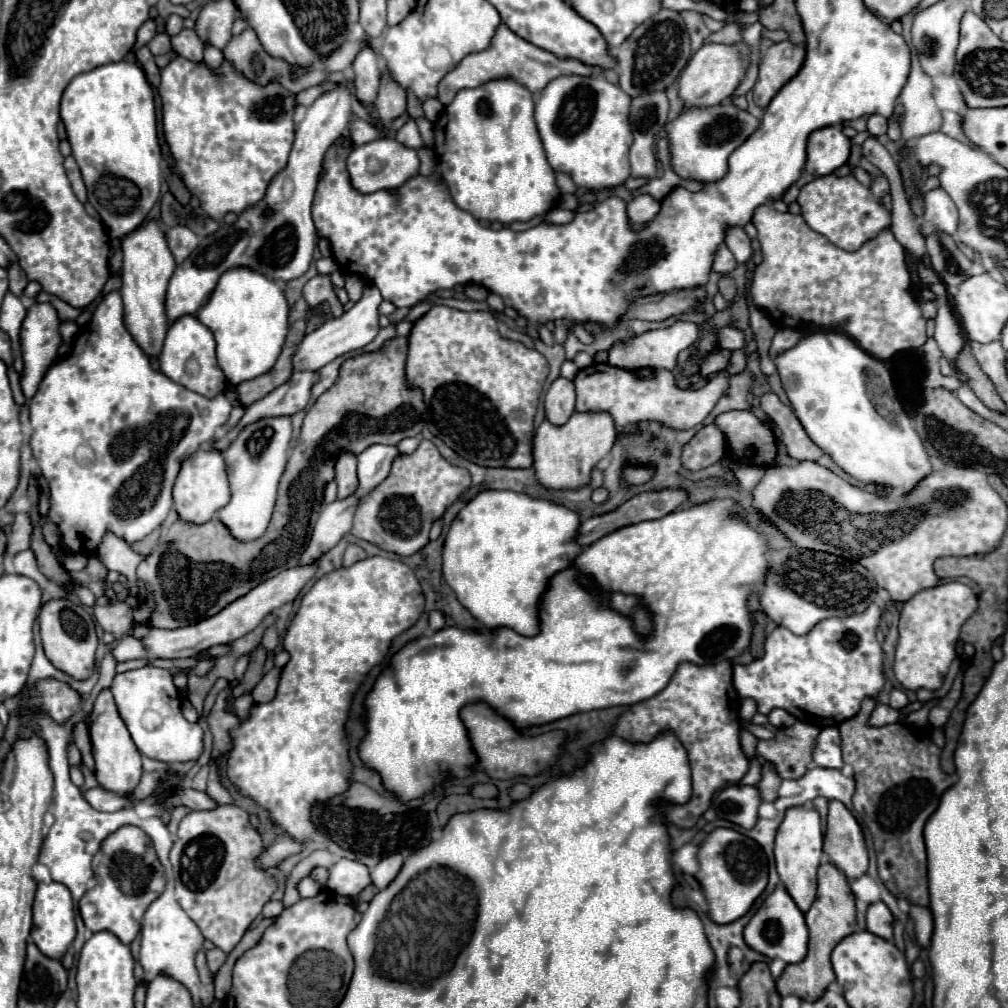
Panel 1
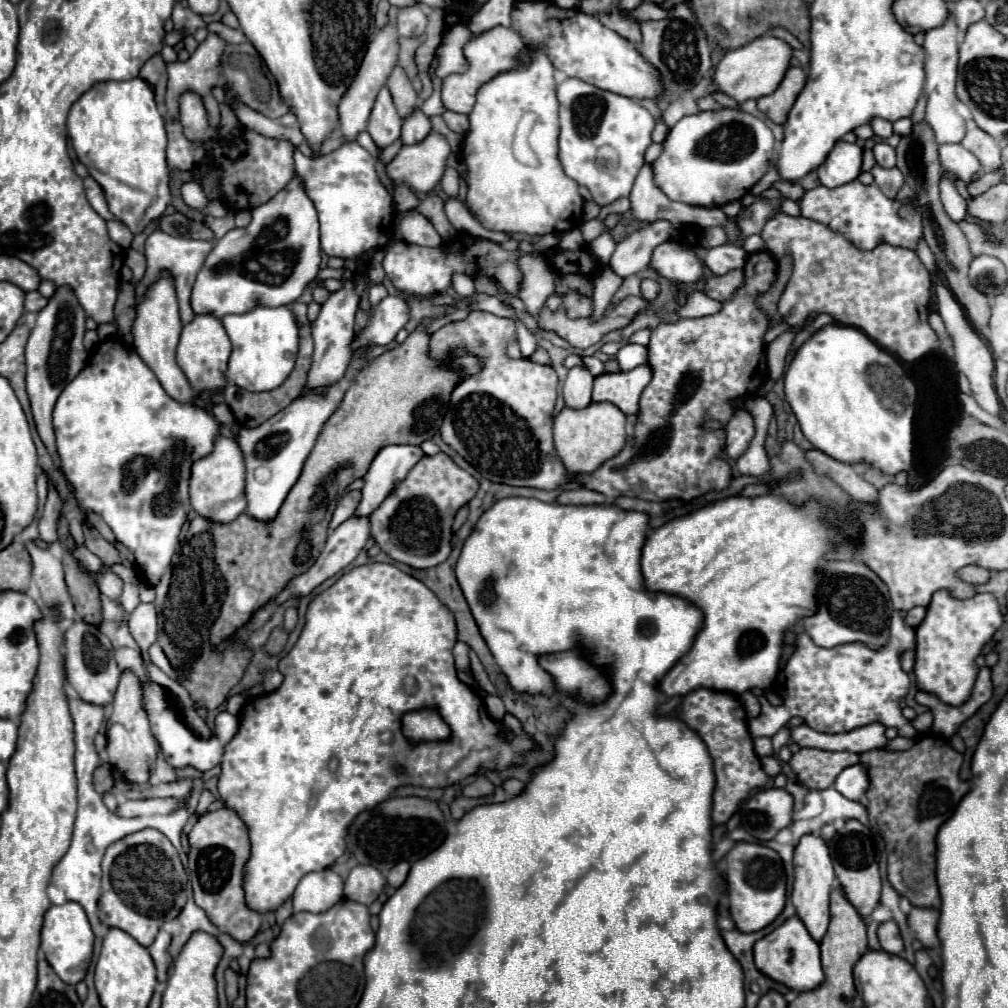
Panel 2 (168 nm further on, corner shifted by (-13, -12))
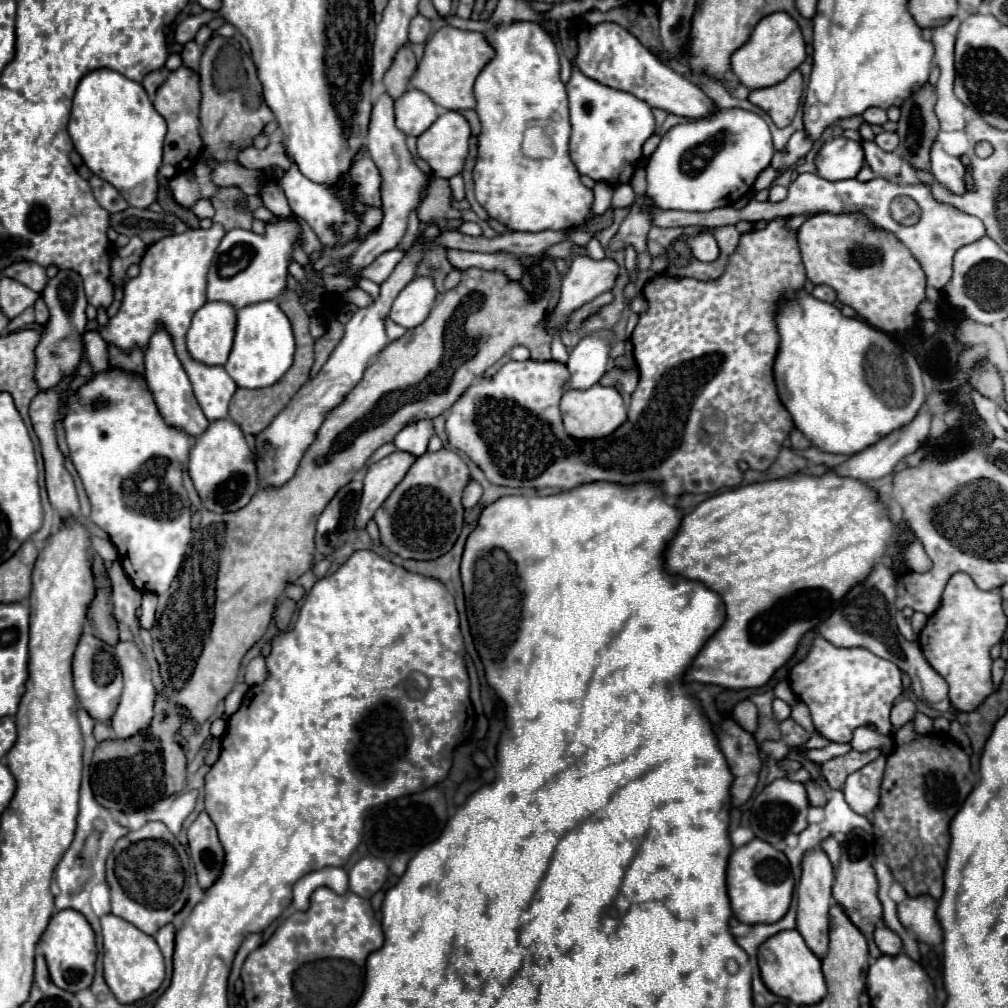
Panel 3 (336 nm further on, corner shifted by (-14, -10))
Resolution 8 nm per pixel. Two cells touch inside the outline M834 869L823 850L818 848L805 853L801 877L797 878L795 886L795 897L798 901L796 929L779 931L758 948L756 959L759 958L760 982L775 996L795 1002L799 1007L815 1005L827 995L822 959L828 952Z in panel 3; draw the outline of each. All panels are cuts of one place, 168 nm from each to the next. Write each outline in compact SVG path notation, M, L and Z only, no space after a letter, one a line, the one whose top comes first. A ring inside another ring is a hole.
M813 849L805 853L802 859L801 877L797 878L795 897L798 901L796 929L805 940L809 950L824 959L828 952L829 944L829 910L833 903L832 886L834 884L834 869L829 857L823 850Z
M797 929L782 930L760 944L756 959L759 958L760 982L775 996L795 1002L797 1006L811 1006L821 1002L827 995L827 986L822 972L822 959L817 958Z

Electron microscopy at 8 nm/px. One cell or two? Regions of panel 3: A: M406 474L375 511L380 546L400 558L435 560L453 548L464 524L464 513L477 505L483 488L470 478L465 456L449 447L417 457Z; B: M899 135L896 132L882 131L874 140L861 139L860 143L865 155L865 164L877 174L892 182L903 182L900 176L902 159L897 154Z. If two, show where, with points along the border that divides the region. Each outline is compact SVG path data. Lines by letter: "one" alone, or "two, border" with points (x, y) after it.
A: two, border (470, 478), (461, 494), (461, 505), (465, 509)
B: two, border (874, 140), (881, 148), (887, 151), (896, 150)

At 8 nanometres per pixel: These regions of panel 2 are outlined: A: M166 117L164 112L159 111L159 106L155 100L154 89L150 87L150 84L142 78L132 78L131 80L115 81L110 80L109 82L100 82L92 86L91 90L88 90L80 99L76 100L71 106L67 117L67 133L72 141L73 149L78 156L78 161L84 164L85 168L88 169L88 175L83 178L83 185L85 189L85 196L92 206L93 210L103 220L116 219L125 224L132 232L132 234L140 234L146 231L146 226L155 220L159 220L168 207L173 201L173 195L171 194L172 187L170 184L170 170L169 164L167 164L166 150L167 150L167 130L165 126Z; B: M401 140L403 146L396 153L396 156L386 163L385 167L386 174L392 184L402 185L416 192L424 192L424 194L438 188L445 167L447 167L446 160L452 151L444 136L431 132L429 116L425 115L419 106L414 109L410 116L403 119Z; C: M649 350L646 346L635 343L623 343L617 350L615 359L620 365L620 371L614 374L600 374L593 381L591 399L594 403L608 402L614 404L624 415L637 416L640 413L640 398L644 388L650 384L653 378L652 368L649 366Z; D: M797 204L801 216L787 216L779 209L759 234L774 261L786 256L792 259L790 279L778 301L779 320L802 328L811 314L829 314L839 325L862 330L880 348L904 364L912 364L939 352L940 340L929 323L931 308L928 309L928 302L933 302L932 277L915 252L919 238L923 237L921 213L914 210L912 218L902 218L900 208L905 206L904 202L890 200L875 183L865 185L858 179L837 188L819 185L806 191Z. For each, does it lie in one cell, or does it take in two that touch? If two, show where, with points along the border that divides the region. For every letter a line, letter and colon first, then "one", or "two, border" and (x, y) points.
A: two, border (89, 176), (101, 188), (108, 210), (113, 218)
B: two, border (430, 130), (418, 143), (403, 145)
C: two, border (648, 366), (638, 365), (628, 371), (620, 371)
D: two, border (801, 216), (824, 223), (859, 249), (872, 249), (885, 242), (914, 250)

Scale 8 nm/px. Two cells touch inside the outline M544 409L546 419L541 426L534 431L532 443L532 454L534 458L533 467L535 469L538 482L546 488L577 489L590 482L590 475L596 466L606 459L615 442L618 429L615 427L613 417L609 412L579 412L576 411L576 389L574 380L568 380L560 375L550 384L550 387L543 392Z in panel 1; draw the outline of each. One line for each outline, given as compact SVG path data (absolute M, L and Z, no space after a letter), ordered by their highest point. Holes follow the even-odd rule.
M560 375L543 392L546 419L552 424L565 424L576 411L576 389L574 380Z
M574 411L565 424L555 425L543 420L534 431L532 454L538 482L546 488L577 489L590 482L590 475L596 466L606 459L615 442L618 429L609 412Z

